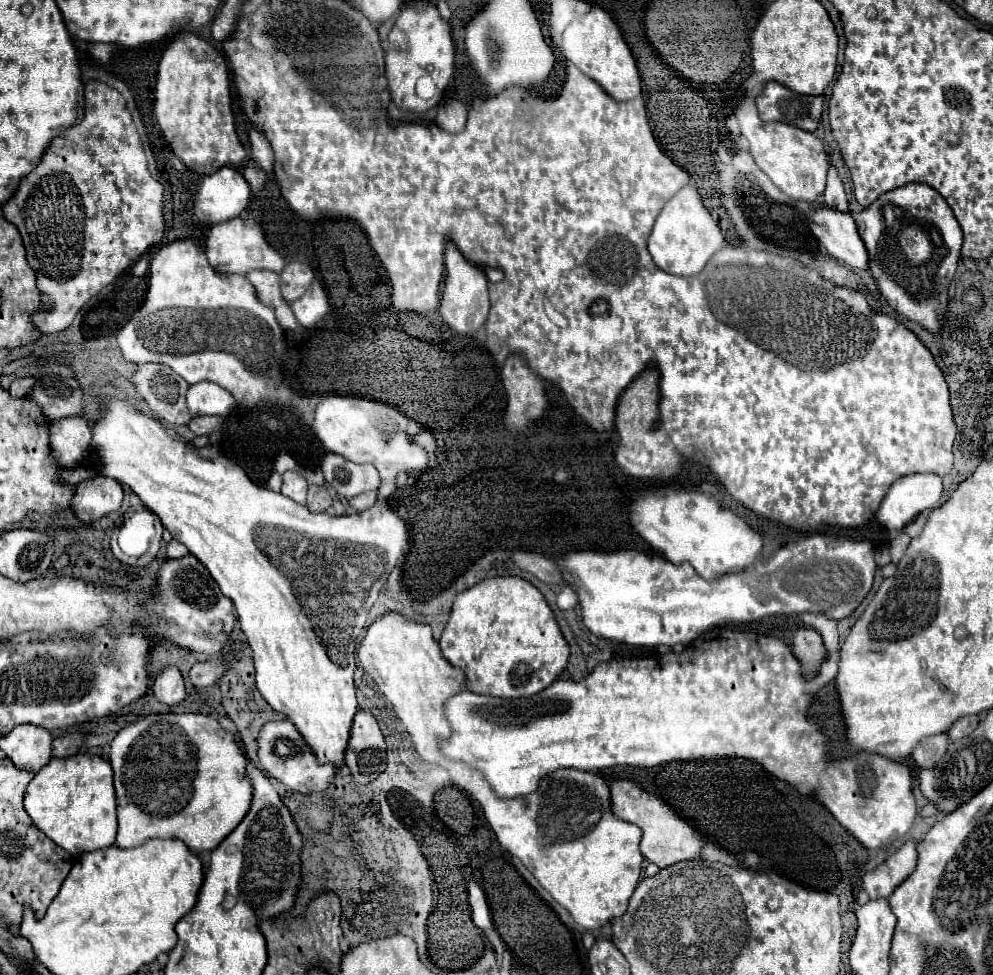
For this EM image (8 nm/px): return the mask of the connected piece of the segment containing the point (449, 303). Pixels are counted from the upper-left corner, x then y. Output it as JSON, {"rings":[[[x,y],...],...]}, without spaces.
{"rings":[[[446,244],[446,282],[444,282],[444,292],[442,292],[442,302],[440,302],[440,314],[444,322],[458,334],[470,336],[474,334],[488,318],[490,312],[490,300],[488,300],[488,278],[486,274],[470,264],[454,244]]]}

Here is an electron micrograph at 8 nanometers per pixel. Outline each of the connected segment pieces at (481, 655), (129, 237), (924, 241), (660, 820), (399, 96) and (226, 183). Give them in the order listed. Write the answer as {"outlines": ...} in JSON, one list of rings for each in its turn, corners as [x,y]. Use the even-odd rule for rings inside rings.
{"outlines":[[[[516,576],[486,578],[460,592],[440,638],[442,656],[468,676],[468,690],[496,698],[526,698],[560,678],[570,646],[544,596]]],[[[88,82],[84,120],[68,128],[50,144],[48,152],[42,156],[42,162],[34,172],[22,178],[18,192],[2,208],[4,218],[18,228],[26,248],[28,264],[36,274],[42,306],[32,316],[32,322],[42,336],[66,330],[78,310],[92,296],[96,296],[104,286],[112,284],[150,246],[162,240],[162,198],[164,188],[148,172],[146,156],[132,116],[126,110],[124,98],[106,84]]],[[[906,184],[882,194],[860,213],[852,213],[870,254],[870,272],[888,304],[932,334],[946,316],[948,284],[960,260],[962,230],[946,200],[930,186]]],[[[620,780],[620,788],[618,782],[612,784],[612,810],[620,820],[632,822],[638,828],[642,828],[642,842],[640,842],[642,856],[648,862],[654,862],[658,868],[666,868],[682,860],[696,860],[702,856],[704,850],[702,836],[688,822],[676,816],[660,798],[648,794],[634,780]]],[[[428,6],[422,12],[402,10],[388,34],[386,78],[392,94],[392,102],[400,110],[426,112],[442,100],[442,94],[454,74],[454,42],[450,24],[440,16],[436,6]],[[436,88],[436,94],[429,96],[428,89]]],[[[222,168],[206,176],[198,188],[194,214],[200,222],[220,224],[242,214],[248,206],[250,188],[236,168]]]]}

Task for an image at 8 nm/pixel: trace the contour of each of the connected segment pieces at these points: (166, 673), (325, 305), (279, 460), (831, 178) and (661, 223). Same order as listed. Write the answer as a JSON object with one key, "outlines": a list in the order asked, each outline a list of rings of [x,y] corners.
{"outlines":[[[[168,666],[160,674],[156,674],[152,680],[152,692],[156,700],[166,706],[180,704],[186,698],[186,688],[184,688],[184,680],[178,668]]],[[[312,282],[312,286],[306,290],[306,294],[302,298],[304,298],[304,304],[298,306],[298,300],[296,300],[296,302],[290,304],[290,308],[294,310],[298,322],[304,328],[314,328],[332,310],[328,294],[324,294],[324,290],[316,282]]],[[[278,452],[274,456],[274,470],[284,474],[286,470],[298,470],[298,464],[296,464],[296,460],[288,452]]],[[[830,166],[830,174],[828,174],[828,186],[826,186],[826,192],[824,192],[824,204],[828,208],[836,208],[836,210],[842,210],[846,212],[847,196],[844,188],[842,188],[842,182],[838,178],[838,172],[834,166]]],[[[688,184],[674,198],[670,198],[664,210],[658,214],[648,240],[648,250],[656,266],[662,268],[664,272],[674,276],[694,276],[706,266],[710,256],[722,248],[722,244],[724,236],[720,226],[704,208],[696,188]]]]}

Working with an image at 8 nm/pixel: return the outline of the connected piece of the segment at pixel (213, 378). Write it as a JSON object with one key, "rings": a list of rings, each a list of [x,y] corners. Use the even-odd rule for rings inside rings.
{"rings":[[[192,242],[166,244],[154,256],[154,260],[150,262],[150,288],[146,292],[146,298],[144,298],[140,310],[134,312],[130,322],[118,332],[118,346],[122,350],[124,360],[130,364],[164,364],[170,370],[174,370],[178,376],[182,376],[188,384],[196,384],[202,380],[220,384],[236,398],[238,404],[246,406],[246,408],[248,408],[248,404],[258,404],[258,402],[266,402],[272,406],[288,406],[292,402],[292,398],[296,396],[294,390],[284,382],[282,372],[280,372],[280,362],[282,362],[282,354],[286,350],[286,342],[284,342],[284,330],[278,326],[274,312],[268,306],[262,306],[262,302],[258,302],[258,296],[254,294],[254,288],[250,288],[250,282],[246,282],[246,276],[242,276],[242,274],[218,274],[206,262],[206,254],[200,248],[196,248]]]}

